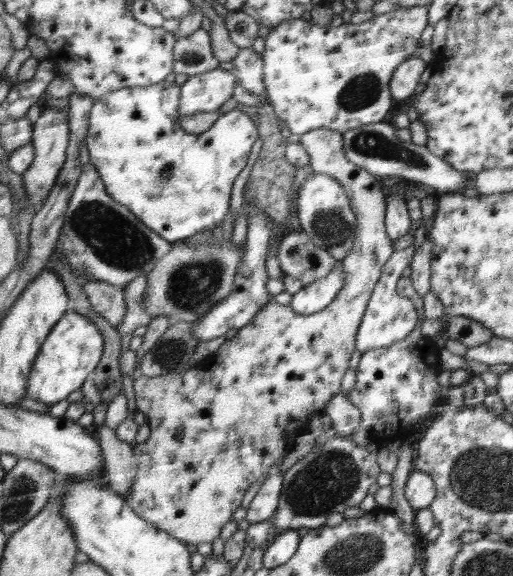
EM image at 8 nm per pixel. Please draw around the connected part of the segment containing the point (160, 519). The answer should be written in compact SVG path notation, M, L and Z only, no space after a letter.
M316 128L310 132L303 133L299 142L306 149L309 155L309 164L314 170L313 173L324 173L334 177L336 181L342 183L343 188L347 191L348 197L351 198L351 204L354 206L355 213L358 215L358 231L356 232L355 247L351 250L351 254L341 261L344 273L344 285L339 297L331 301L322 312L306 315L295 313L288 305L279 305L274 297L267 301L267 305L263 307L256 317L254 317L244 328L230 339L226 339L218 350L207 356L206 362L199 364L196 367L190 367L186 371L168 372L167 375L160 375L159 377L145 377L139 375L134 380L134 395L136 400L137 411L142 411L147 417L147 424L150 427L150 435L143 443L135 443L133 452L136 456L137 470L134 483L128 489L126 495L127 504L140 517L143 517L146 522L151 522L154 526L158 526L160 530L166 530L172 537L179 538L180 541L188 541L189 544L197 545L198 543L212 543L216 537L222 532L223 526L227 525L232 518L232 513L240 507L244 493L248 491L248 487L252 483L256 483L260 477L264 477L264 473L274 467L278 461L284 459L284 455L290 451L296 435L298 427L302 427L310 415L314 415L316 411L325 409L328 403L334 399L341 392L341 382L344 373L349 368L348 361L352 357L355 350L355 335L360 328L363 314L366 312L369 299L372 296L376 283L380 280L381 270L383 265L392 256L394 250L394 243L390 240L385 230L385 209L386 209L386 195L383 193L380 178L376 177L368 171L358 167L352 161L346 159L343 147L343 134L336 130L328 128Z

